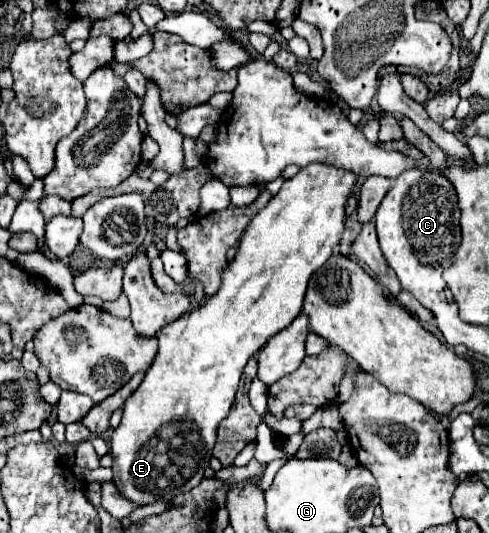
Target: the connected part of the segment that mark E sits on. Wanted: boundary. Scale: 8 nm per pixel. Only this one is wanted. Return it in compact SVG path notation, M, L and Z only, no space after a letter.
M311 164L299 170L297 176L285 180L279 194L273 196L245 228L235 258L223 268L217 294L157 332L157 356L141 386L127 398L123 420L119 428L115 428L111 440L115 486L125 498L141 506L153 504L157 498L165 496L167 500L173 500L177 494L191 490L203 480L203 472L215 446L217 426L231 410L247 360L255 356L269 338L287 328L301 312L309 278L329 260L333 248L341 240L345 200L355 186L355 174L327 164Z

